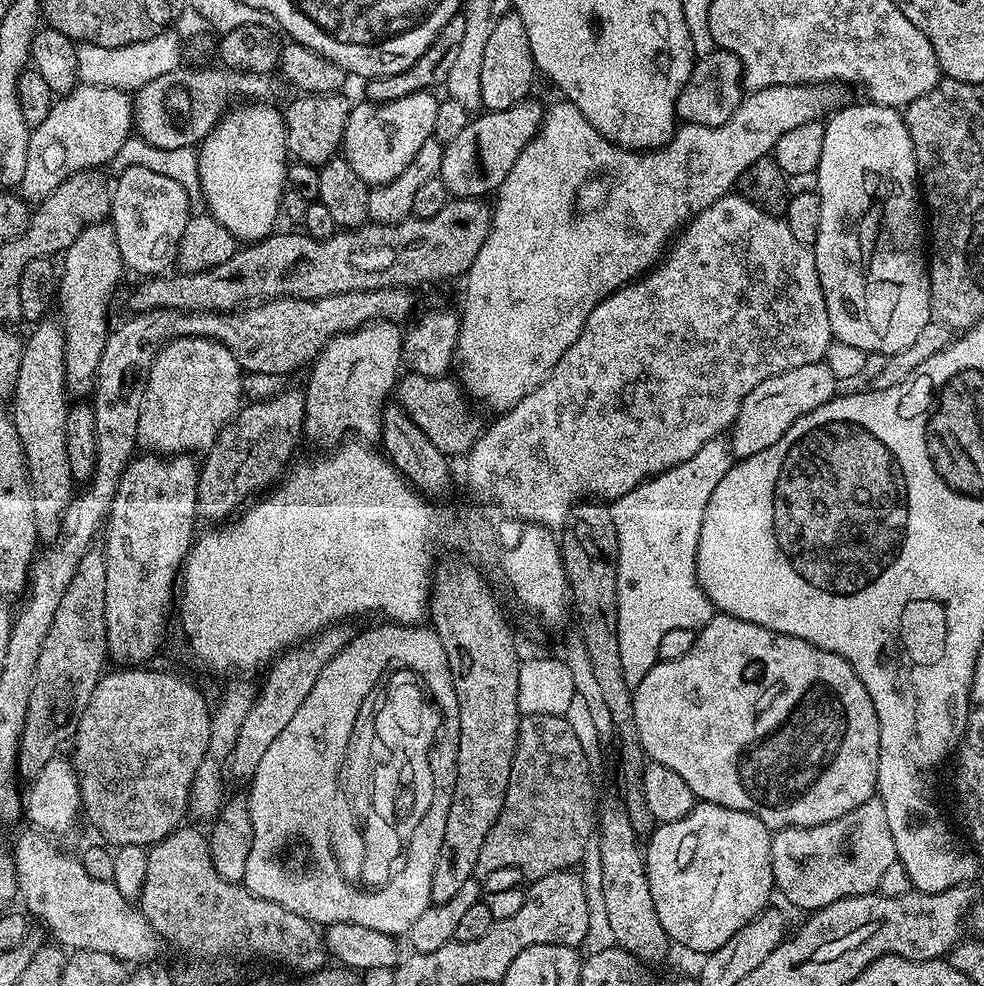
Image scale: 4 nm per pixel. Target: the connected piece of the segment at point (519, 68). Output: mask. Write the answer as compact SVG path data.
M510 10L494 26L490 38L486 38L486 50L482 54L482 105L487 111L497 112L514 106L520 100L529 99L532 79L538 76L538 69L532 51L530 38L526 38L526 26L516 11Z

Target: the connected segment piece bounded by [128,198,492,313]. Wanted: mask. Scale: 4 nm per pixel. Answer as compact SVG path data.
M452 198L446 206L442 206L442 210L438 210L438 214L434 214L434 218L422 218L421 220L409 218L402 220L398 224L378 224L369 222L360 225L359 228L349 228L347 230L338 230L330 238L325 240L316 240L314 237L305 234L303 231L297 232L280 232L281 230L273 231L272 235L265 236L263 240L257 240L249 243L247 246L241 247L234 254L234 258L226 258L226 262L222 262L222 266L214 266L205 272L185 272L181 271L180 276L172 276L173 274L161 274L159 276L150 276L141 279L140 285L132 292L132 297L129 298L128 304L132 307L133 313L149 312L150 310L158 310L159 308L169 308L170 310L178 310L179 312L235 312L245 306L255 305L257 302L266 300L277 300L280 296L293 296L299 300L317 300L318 298L326 298L334 294L346 294L347 292L369 292L370 290L382 290L383 288L406 288L409 290L415 289L415 284L430 284L434 280L452 280L463 277L470 270L470 266L474 266L474 258L478 258L478 250L482 250L482 246L486 242L486 238L490 234L492 226L492 208L489 205L484 205L485 201L480 198Z

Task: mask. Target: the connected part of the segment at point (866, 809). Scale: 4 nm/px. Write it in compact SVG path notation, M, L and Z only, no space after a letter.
M878 798L862 802L834 822L772 832L772 879L779 895L781 892L796 908L819 910L842 898L875 893L882 874L894 863L894 838L886 823L886 806Z

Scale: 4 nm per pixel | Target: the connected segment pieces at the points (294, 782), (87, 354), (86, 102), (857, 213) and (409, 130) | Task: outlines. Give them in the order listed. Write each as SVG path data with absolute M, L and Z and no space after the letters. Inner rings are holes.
M386 622L382 626L372 628L361 636L353 635L350 642L326 663L318 682L314 682L310 694L306 694L306 702L302 702L302 706L298 706L298 711L294 713L294 718L290 718L290 726L286 726L286 730L282 730L282 734L274 738L270 750L266 750L262 762L258 762L256 775L250 780L252 796L250 795L248 800L250 822L254 826L254 842L250 846L250 858L246 858L246 874L242 883L258 898L278 902L278 906L286 906L286 910L302 914L302 918L314 921L317 926L370 926L370 930L378 930L382 934L400 938L410 931L414 922L418 922L419 916L432 904L430 878L434 878L434 866L440 853L442 838L446 834L446 814L450 810L456 781L460 715L446 650L442 650L442 642L435 628L405 626L399 622ZM396 659L413 660L414 663L422 665L428 676L428 684L432 684L432 692L440 696L440 704L444 706L448 724L444 724L444 740L440 740L440 792L436 792L436 808L429 812L428 820L423 820L420 832L416 832L416 840L412 840L410 874L404 874L386 890L371 895L366 894L364 888L353 884L346 875L349 871L347 844L352 844L355 840L357 843L358 821L344 794L341 776L344 754L348 750L348 743L352 741L352 731L360 718L364 703L367 702L368 695L375 690L376 683L382 678L388 664Z
M111 223L86 226L74 242L62 253L64 268L58 272L58 308L64 315L64 387L69 393L93 391L98 362L108 341L110 323L108 311L112 295L120 284L120 272L125 271L124 259L118 250L118 238Z
M80 84L66 96L59 97L53 103L50 114L46 114L42 126L31 129L28 133L28 149L26 150L26 174L22 174L18 192L29 202L39 202L49 196L66 178L76 172L88 169L96 170L100 164L111 165L116 159L122 144L129 140L134 132L134 100L131 95L117 88L103 88Z
M863 103L852 104L849 108L837 107L827 117L824 124L822 162L815 171L818 195L822 202L822 222L818 226L818 238L814 245L814 251L818 278L822 282L822 294L826 298L826 314L830 314L833 337L847 346L856 346L866 353L877 351L889 357L906 350L914 342L918 342L918 334L922 334L922 330L926 330L929 320L932 319L930 278L928 277L926 255L926 216L922 211L922 189L916 174L914 146L910 142L910 134L904 125L903 115L897 109L886 107L885 104Z
M432 90L406 94L402 98L396 98L385 104L373 104L371 102L353 103L352 113L346 122L346 134L342 145L342 159L370 186L394 182L406 166L414 159L414 154L418 154L418 149L422 147L422 142L433 139L434 136L434 118L438 115L438 106L440 100L437 93Z

